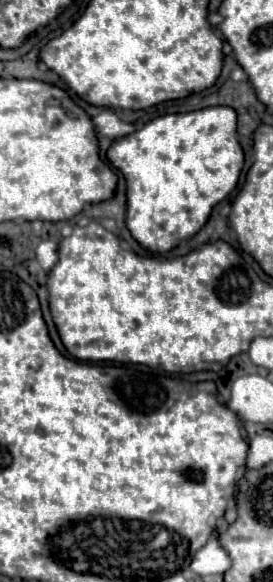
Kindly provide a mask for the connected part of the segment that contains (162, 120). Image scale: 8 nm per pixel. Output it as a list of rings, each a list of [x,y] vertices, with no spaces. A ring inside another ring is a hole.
[[[211,106],[185,114],[165,114],[149,120],[139,130],[123,136],[107,150],[107,160],[125,176],[127,182],[127,216],[125,224],[131,236],[149,252],[163,254],[181,240],[197,234],[209,220],[217,202],[229,196],[241,176],[243,150],[237,142],[237,114],[227,106]]]

